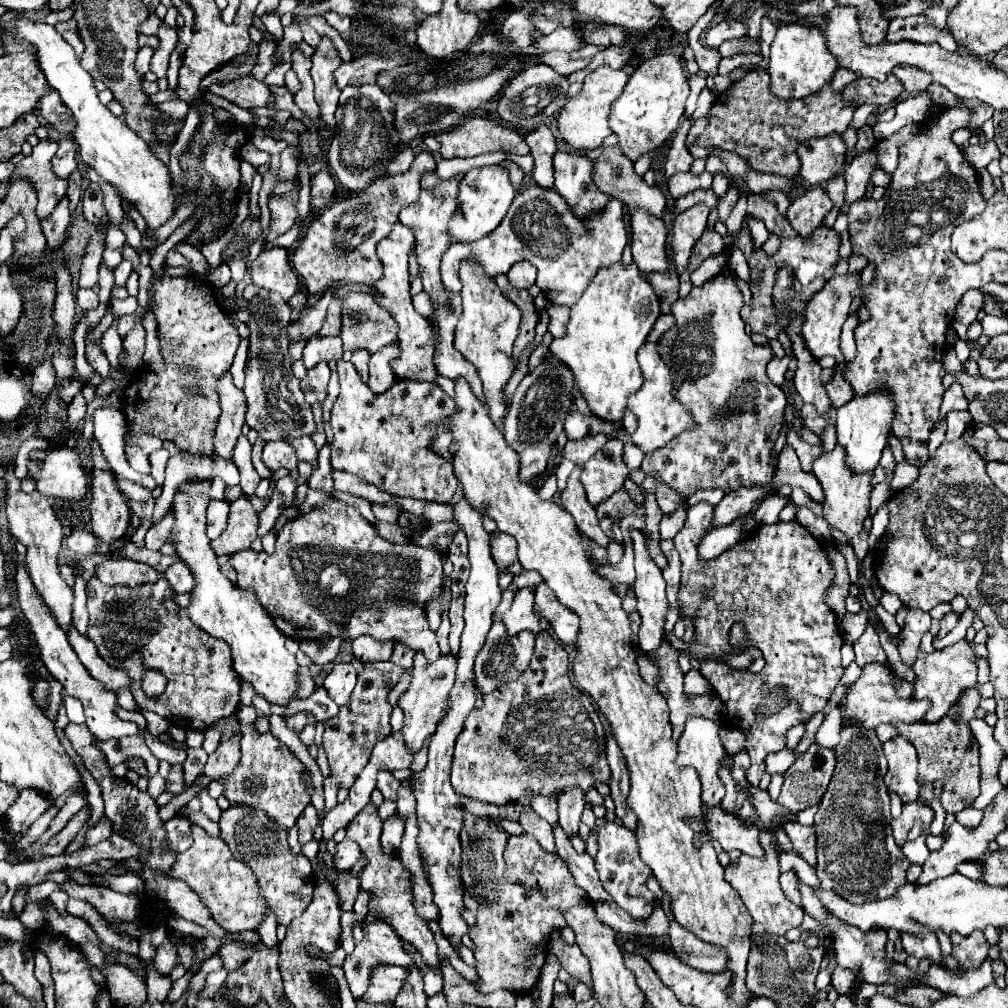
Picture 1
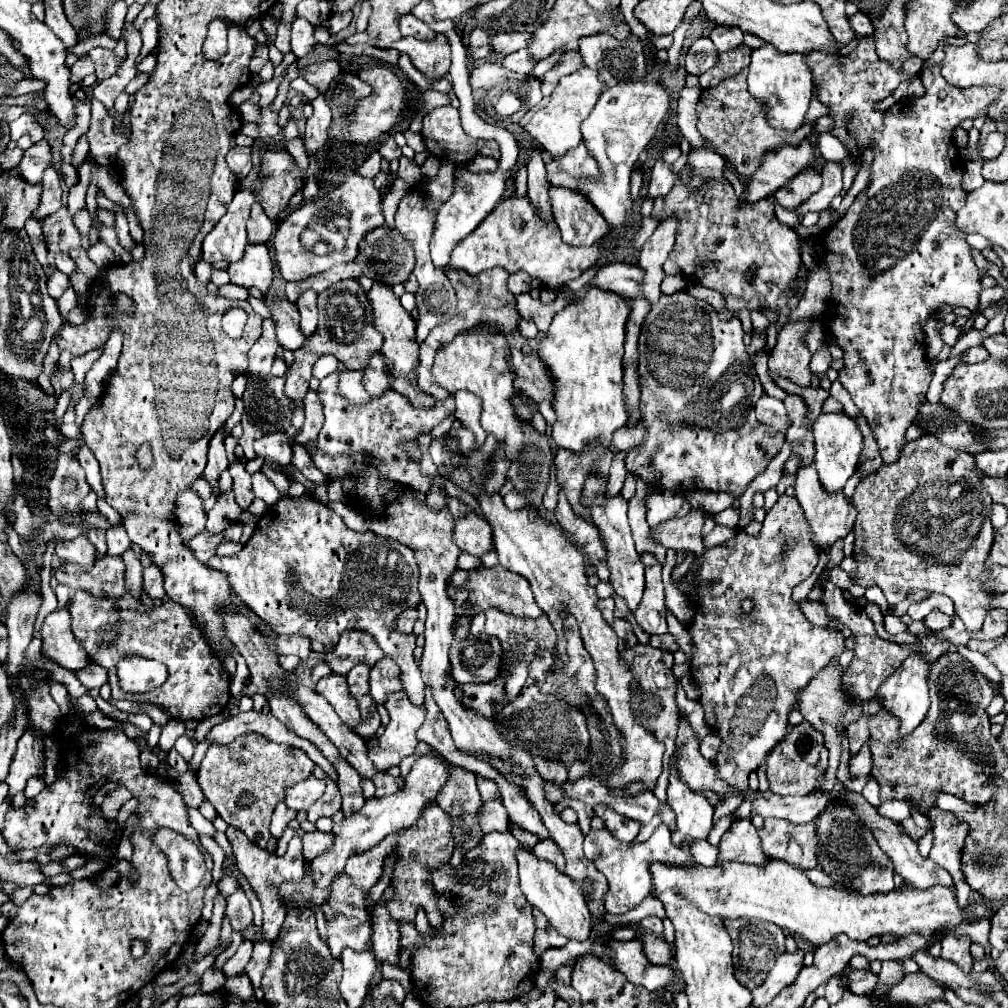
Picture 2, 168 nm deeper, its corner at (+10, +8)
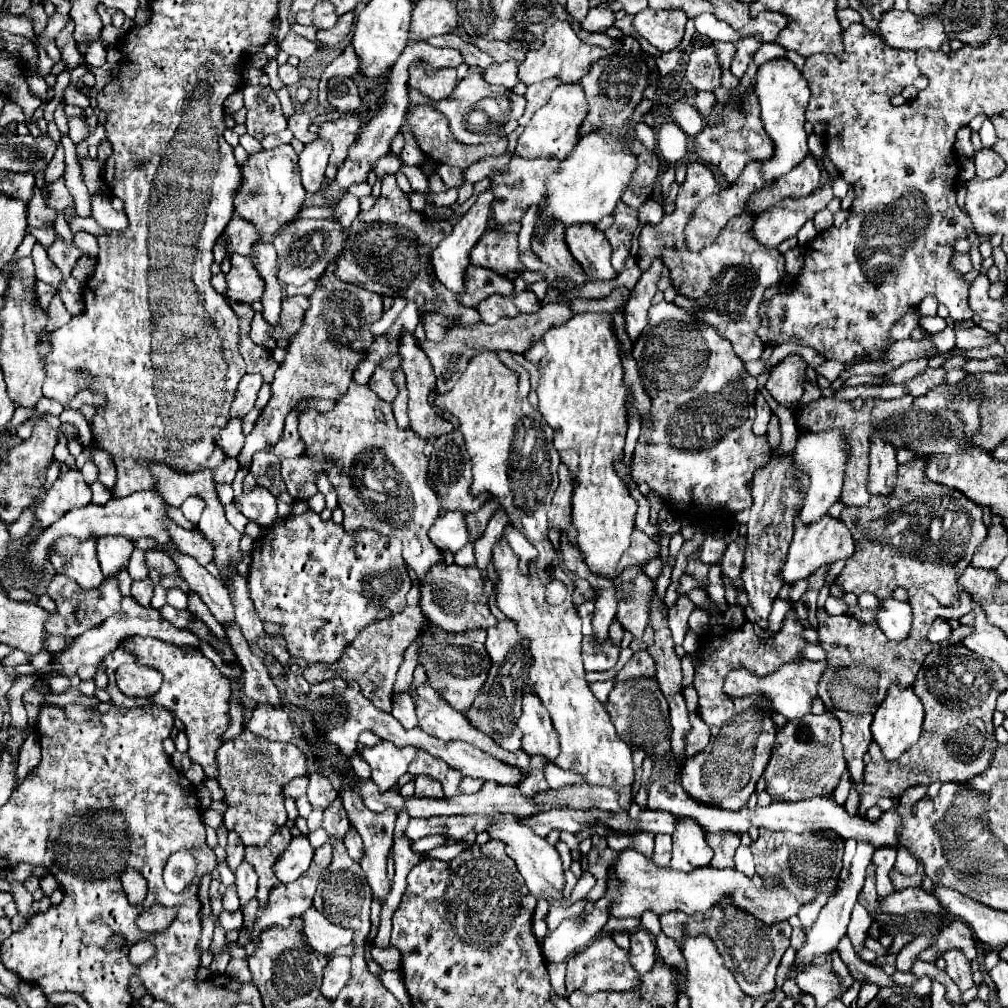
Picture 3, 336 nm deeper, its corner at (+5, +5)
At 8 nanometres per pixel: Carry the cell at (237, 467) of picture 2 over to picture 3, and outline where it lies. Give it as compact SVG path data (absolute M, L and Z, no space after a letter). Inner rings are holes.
M256 485L254 489L250 489L248 493L242 493L240 499L234 501L234 505L248 519L258 521L262 527L268 527L268 525L272 525L278 519L276 497L268 489L260 487L260 485Z

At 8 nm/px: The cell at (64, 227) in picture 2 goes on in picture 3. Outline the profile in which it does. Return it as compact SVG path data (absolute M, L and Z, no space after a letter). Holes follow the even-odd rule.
M34 189L34 195L32 195L30 203L28 203L28 227L36 227L36 229L54 227L56 215L58 213L54 209L44 205L40 189Z

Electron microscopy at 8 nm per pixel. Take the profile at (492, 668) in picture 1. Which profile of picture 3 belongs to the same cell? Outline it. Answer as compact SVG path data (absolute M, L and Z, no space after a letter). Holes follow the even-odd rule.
M436 631L432 637L420 637L420 653L418 661L424 663L428 671L428 683L442 693L442 697L456 709L456 711L468 711L470 703L474 701L474 695L482 689L482 683L486 683L488 669L490 669L490 657L476 649L470 649L462 641L464 637L460 633L446 633Z

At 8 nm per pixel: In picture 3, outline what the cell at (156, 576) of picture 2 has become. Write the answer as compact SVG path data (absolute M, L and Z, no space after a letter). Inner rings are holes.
M150 579L132 581L132 597L138 599L140 605L150 607L150 601L152 601L152 581Z

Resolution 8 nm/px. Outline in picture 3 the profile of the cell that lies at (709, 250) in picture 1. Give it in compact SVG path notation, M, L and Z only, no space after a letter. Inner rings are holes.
M690 163L684 183L680 185L676 209L672 213L666 213L662 221L654 227L644 227L640 233L640 251L638 251L638 265L642 271L650 267L652 257L660 255L664 259L664 265L670 269L670 279L674 289L702 305L702 311L696 313L696 317L712 327L718 329L720 335L732 341L736 345L738 355L742 361L754 361L760 359L760 353L750 353L750 335L756 333L761 325L758 314L762 295L770 285L780 285L786 277L786 265L784 255L776 247L762 247L750 235L750 223L754 223L754 213L744 213L740 219L734 219L718 237L718 241L706 249L690 251L686 247L684 227L690 221L690 215L694 213L694 207L698 203L724 187L718 183L714 171L706 167L704 163ZM726 317L742 317L736 321L730 321L726 327ZM746 345L746 347L742 347Z

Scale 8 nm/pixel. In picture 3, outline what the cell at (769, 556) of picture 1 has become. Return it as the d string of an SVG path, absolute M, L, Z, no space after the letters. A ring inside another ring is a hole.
M788 613L774 637L758 637L754 625L748 623L740 629L726 629L724 637L710 635L702 645L696 661L694 689L698 691L698 715L710 727L712 739L702 753L686 759L684 763L682 785L694 799L732 811L748 803L756 781L762 777L766 763L770 761L778 725L772 721L774 711L768 699L762 699L762 695L730 699L724 693L724 681L730 671L742 667L750 669L758 677L766 677L786 663L800 663L804 659L800 651L808 645L808 639L802 633L804 625L794 617L794 613Z

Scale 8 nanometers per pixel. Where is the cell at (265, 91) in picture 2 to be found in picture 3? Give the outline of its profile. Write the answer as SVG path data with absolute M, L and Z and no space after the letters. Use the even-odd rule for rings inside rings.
M288 63L278 69L278 75L280 75L280 79L282 79L284 85L296 85L296 83L302 83L304 81L304 75L300 73L300 69L298 67L292 67Z

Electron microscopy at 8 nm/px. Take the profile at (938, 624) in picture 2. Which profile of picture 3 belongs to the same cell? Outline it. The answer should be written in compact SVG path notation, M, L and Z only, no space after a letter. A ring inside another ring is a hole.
M938 617L938 619L932 623L930 631L928 631L928 639L930 639L930 643L940 643L940 641L948 639L948 637L950 637L950 633L952 633L950 623L948 623L946 619Z

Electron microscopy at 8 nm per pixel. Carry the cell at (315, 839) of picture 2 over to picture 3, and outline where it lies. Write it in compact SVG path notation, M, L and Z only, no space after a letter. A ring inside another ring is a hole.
M298 835L292 839L282 857L276 861L274 871L282 883L292 883L308 869L312 857L314 857L314 847L310 845L308 837Z

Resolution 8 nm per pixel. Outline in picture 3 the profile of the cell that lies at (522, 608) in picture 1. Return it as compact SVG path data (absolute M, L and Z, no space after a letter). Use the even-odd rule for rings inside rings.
M504 619L496 627L488 629L486 651L492 659L490 675L482 691L476 695L466 717L476 729L480 729L482 733L488 733L506 751L518 751L520 739L522 739L522 731L518 731L518 717L522 715L522 687L530 681L528 679L530 653L526 651L526 639L518 635L516 623L510 623L510 619Z

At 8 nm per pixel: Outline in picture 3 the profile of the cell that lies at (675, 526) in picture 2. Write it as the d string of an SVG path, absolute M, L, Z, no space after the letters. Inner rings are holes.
M634 529L634 533L632 533L632 545L622 555L622 559L618 563L618 571L622 573L626 567L644 565L644 563L648 563L650 559L654 559L658 555L660 555L660 535L650 537L646 533Z

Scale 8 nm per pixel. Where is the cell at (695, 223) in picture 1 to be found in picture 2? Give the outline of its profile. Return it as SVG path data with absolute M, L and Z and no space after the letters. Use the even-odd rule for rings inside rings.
M673 218L661 222L657 226L657 230L653 232L653 236L645 242L641 256L639 256L639 268L645 272L643 282L641 282L641 290L645 294L645 298L655 304L661 296L661 280L665 278L663 274L663 262L669 258L669 252L673 250L673 240L675 240L675 230L677 230L677 222Z

